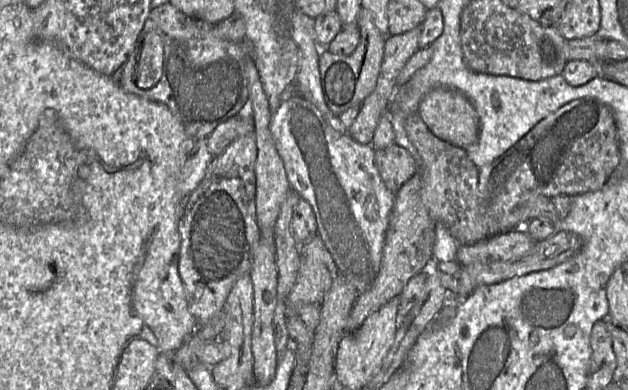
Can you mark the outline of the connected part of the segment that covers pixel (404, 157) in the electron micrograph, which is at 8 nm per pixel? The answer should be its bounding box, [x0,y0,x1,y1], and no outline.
[374,144,419,194]

